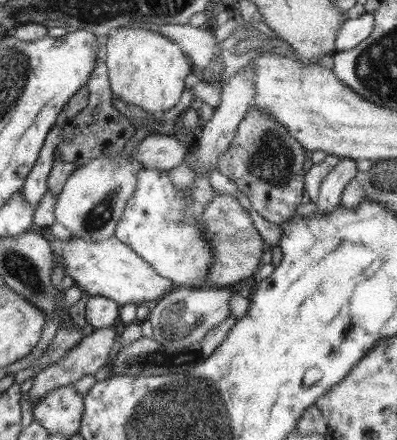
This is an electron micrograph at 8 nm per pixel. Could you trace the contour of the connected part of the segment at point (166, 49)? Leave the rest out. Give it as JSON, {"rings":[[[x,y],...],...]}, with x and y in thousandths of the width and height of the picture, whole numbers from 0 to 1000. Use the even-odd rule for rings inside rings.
{"rings":[[[325,59],[295,64],[292,80],[262,86],[257,123],[272,152],[282,211],[305,230],[335,234],[335,239],[393,264],[446,239],[456,211],[469,202],[466,177],[489,161],[474,130],[438,93],[406,75],[360,64],[327,64]]]}

